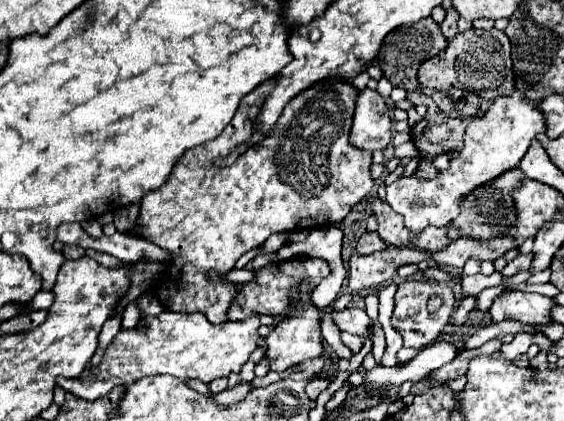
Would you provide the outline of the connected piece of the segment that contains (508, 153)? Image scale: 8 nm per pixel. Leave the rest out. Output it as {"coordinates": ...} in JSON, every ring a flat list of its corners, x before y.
{"coordinates":[[515,90,511,96,501,96,497,98,491,108,487,110,487,114,483,118,477,118,473,120,469,126,467,126,467,132,465,132,465,146,463,150,459,152,459,158,453,158,451,160,451,166,439,174,439,178,433,178,433,180,427,180,427,182,417,182,415,176,409,176,409,178,399,178,395,180,393,184,387,186,387,204,399,212,403,218,405,218,405,224,411,232,419,232,423,230,425,226,445,226,447,222,455,220,457,214,459,214,459,198,463,198,465,194,469,194,475,186,483,184,483,182,489,182,493,178,497,178,499,174,503,174,505,170,509,168,517,168,521,158,525,156,525,152,529,150,529,144,531,140,539,134,539,132,545,132,547,126,545,126,545,116,539,108,541,100,529,100,527,94,523,90]]}

